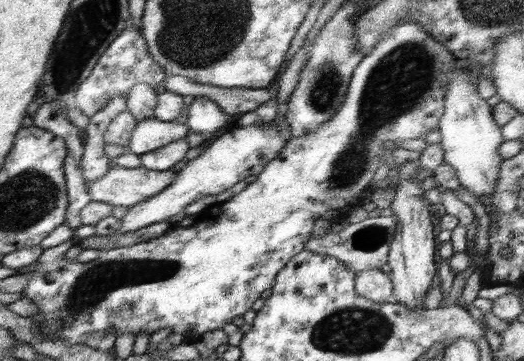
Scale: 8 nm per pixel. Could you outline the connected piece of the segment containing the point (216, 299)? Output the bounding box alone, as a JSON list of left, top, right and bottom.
[21,23,479,345]

